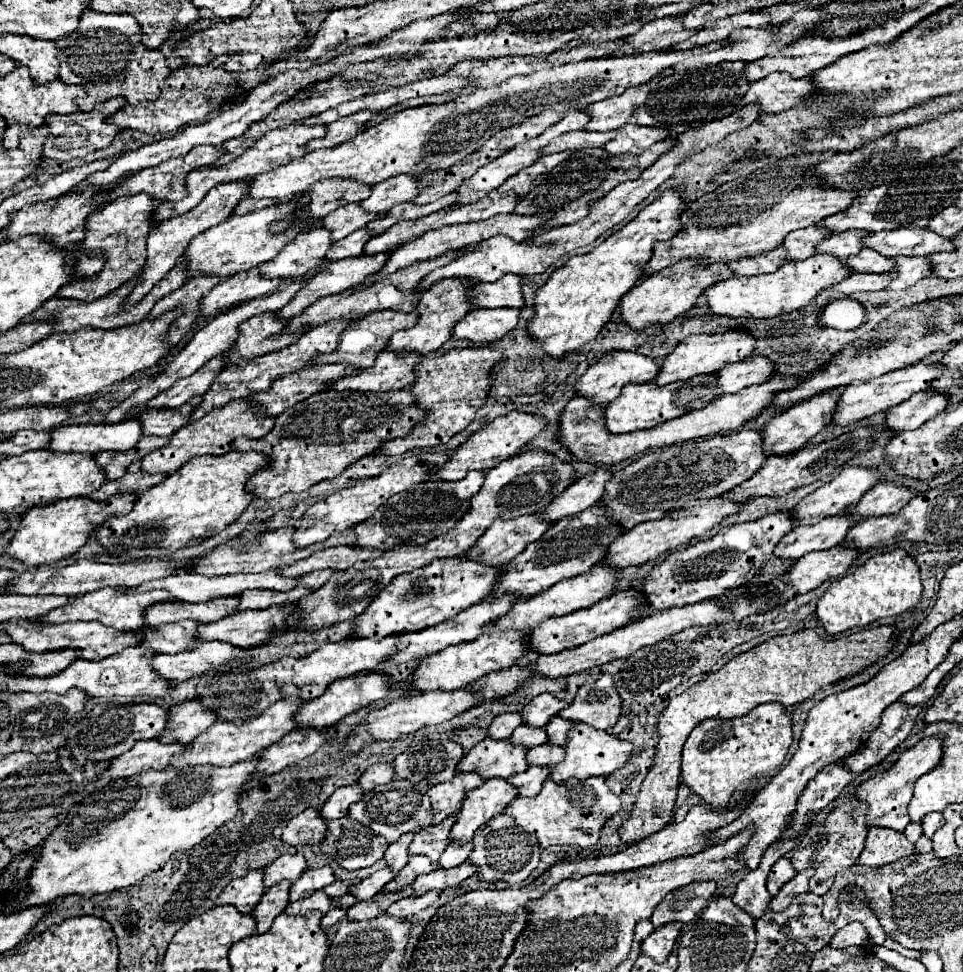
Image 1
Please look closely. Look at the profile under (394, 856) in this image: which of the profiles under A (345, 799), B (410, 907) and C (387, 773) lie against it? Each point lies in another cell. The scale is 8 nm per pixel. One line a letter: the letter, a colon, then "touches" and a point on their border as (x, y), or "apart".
A: apart
B: apart
C: apart

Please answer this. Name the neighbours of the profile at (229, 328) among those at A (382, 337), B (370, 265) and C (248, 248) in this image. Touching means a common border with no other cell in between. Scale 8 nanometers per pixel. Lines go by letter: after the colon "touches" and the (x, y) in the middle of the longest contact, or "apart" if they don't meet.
A: apart
B: touches (294, 295)
C: apart

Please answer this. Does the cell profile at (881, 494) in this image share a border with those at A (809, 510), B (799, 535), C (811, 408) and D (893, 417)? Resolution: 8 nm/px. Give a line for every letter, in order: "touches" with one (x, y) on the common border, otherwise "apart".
A: touches (862, 495)
B: touches (850, 514)
C: apart
D: apart

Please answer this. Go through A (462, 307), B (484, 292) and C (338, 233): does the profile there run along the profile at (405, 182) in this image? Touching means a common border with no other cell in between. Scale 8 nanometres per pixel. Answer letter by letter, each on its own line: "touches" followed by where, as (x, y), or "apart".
A: apart
B: apart
C: touches (371, 211)

